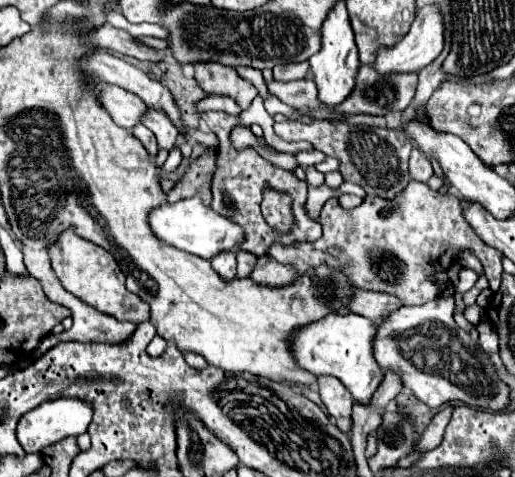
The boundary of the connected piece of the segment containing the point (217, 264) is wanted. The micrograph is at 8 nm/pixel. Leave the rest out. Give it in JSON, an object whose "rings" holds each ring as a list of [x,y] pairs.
{"rings":[[[233,252],[217,254],[211,260],[211,266],[223,280],[233,280],[235,278],[235,254]]]}

